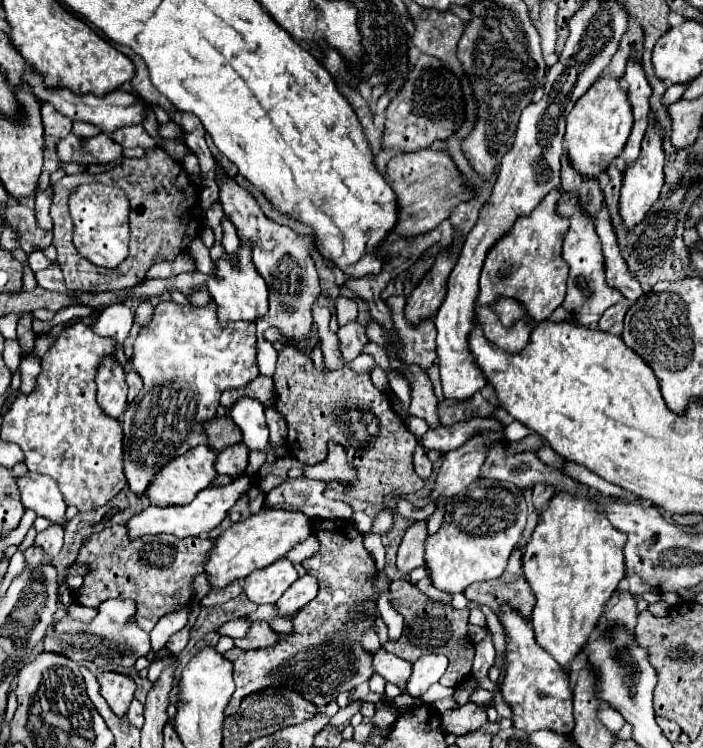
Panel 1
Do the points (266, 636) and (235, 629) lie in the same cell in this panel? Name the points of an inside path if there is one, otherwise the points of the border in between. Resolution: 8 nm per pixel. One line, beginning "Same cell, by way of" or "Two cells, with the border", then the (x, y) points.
Two cells, with the border (235, 640), (243, 638), (247, 634), (247, 631), (251, 626), (251, 622)

